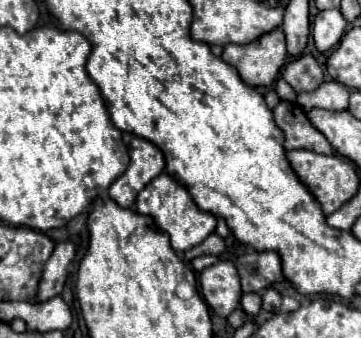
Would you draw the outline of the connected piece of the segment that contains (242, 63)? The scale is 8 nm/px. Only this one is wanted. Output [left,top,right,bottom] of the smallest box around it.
[222,28,286,86]

